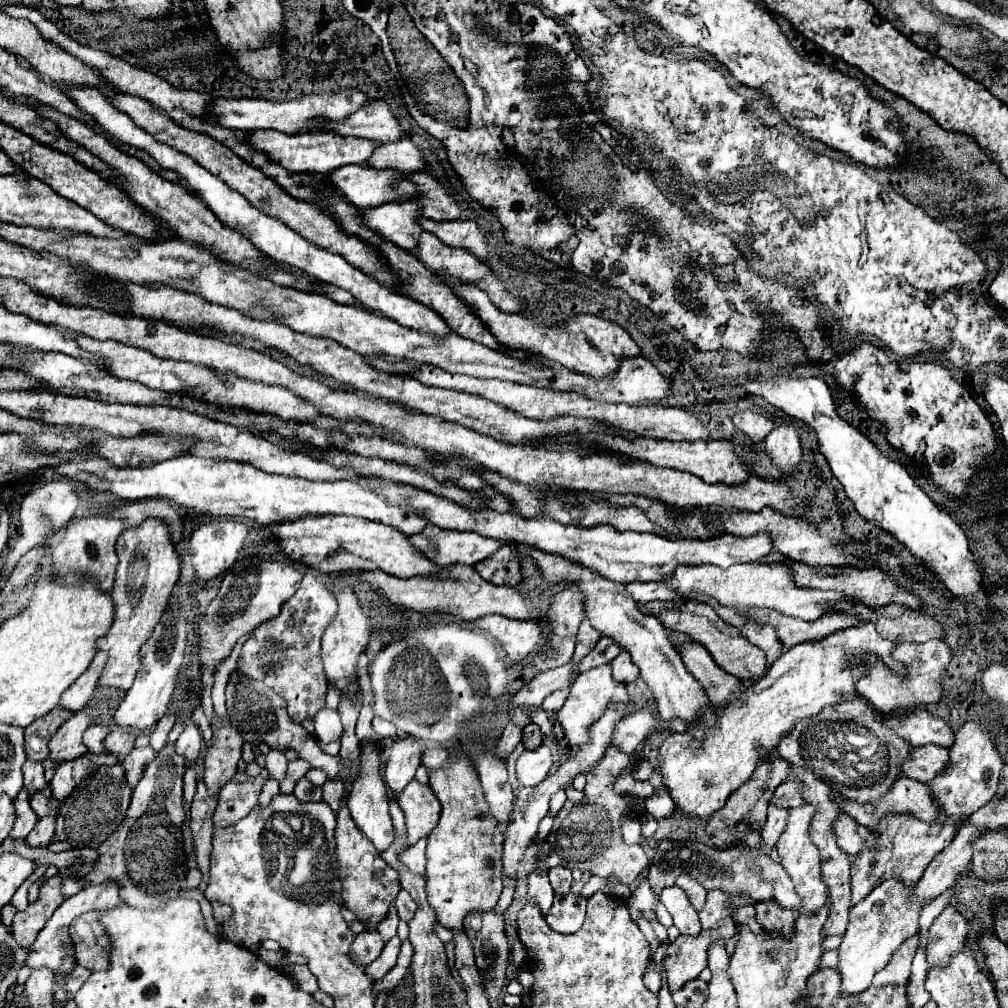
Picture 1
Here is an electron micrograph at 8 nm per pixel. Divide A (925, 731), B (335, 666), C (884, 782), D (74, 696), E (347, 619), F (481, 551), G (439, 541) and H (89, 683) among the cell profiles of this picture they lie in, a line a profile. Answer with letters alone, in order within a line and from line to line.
A
B E
C
D H
F G

